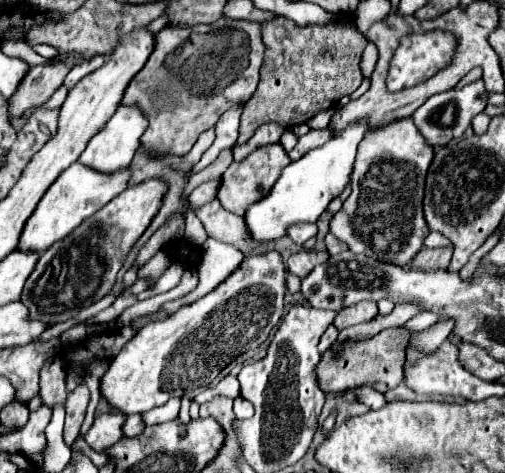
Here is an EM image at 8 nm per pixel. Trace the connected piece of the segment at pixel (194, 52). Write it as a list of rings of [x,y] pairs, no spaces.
[[[220,18],[212,24],[200,24],[192,28],[162,28],[156,34],[156,40],[158,44],[150,60],[146,62],[142,72],[138,72],[138,76],[130,82],[130,88],[126,90],[126,100],[122,100],[122,104],[138,104],[146,112],[150,126],[142,136],[142,144],[150,148],[166,148],[166,152],[170,154],[184,156],[190,152],[198,136],[204,130],[212,128],[230,106],[238,102],[248,102],[252,98],[260,78],[258,70],[264,60],[260,24]]]

